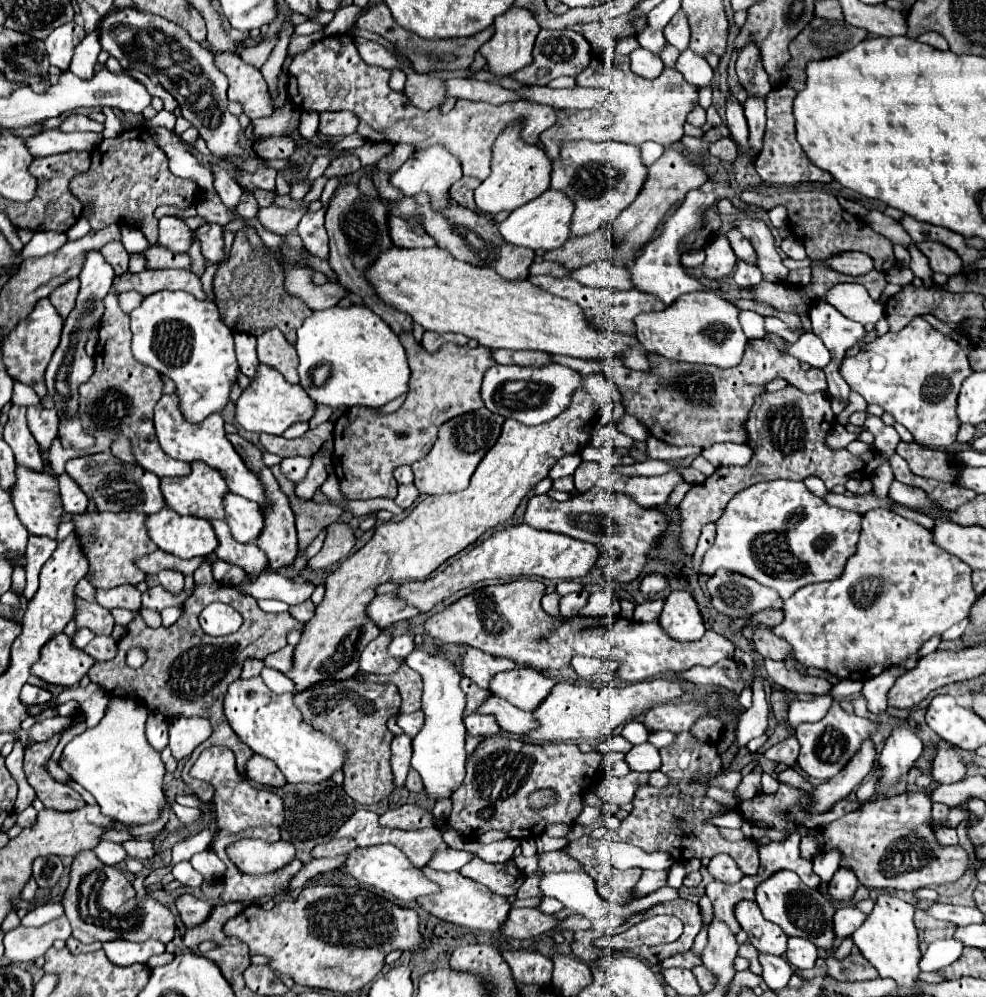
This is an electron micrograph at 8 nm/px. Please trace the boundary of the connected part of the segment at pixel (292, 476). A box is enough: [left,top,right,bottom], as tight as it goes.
[280,457,312,483]

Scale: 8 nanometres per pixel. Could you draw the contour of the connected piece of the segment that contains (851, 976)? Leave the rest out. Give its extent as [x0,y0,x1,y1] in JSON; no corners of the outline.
[826,953,876,981]

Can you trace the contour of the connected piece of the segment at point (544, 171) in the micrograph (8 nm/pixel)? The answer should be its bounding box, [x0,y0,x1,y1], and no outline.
[474,123,552,213]

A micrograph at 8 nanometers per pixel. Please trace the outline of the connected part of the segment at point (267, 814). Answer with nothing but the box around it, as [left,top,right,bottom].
[190,747,282,831]

